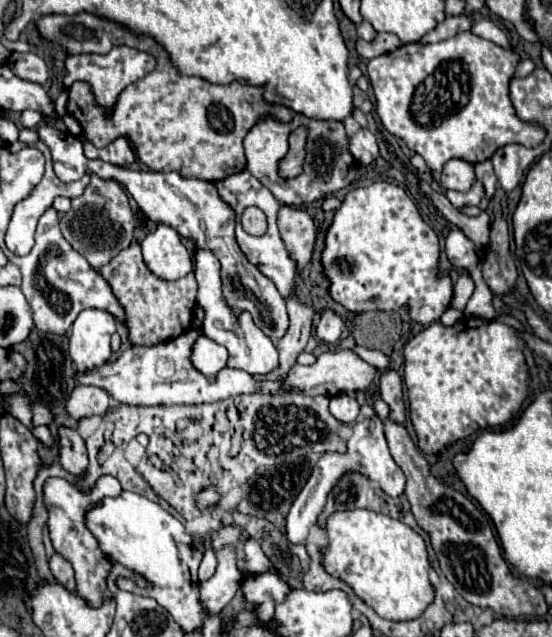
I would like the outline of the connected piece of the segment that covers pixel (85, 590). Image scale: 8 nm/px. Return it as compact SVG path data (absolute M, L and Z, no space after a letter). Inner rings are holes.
M109 474L97 478L95 486L91 488L79 488L77 484L65 478L47 478L43 484L43 502L49 512L47 528L49 528L51 542L55 550L73 564L77 592L91 606L99 606L105 598L111 598L111 592L107 590L107 584L105 584L105 576L111 570L111 562L109 558L105 558L101 548L97 546L97 538L93 538L93 534L85 528L85 512L93 502L99 502L103 496L119 496L119 494L121 494L121 484L117 482L117 478Z

